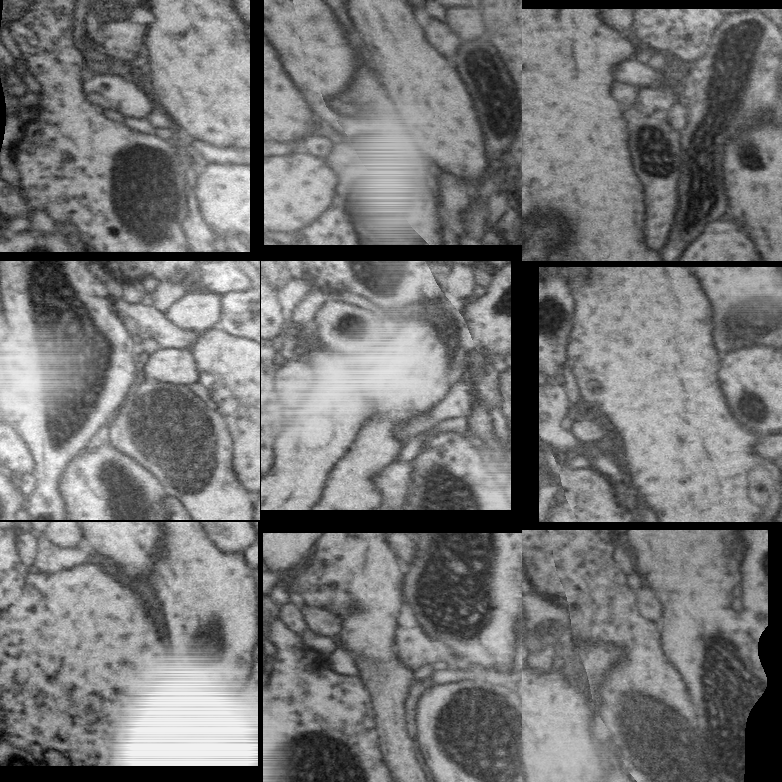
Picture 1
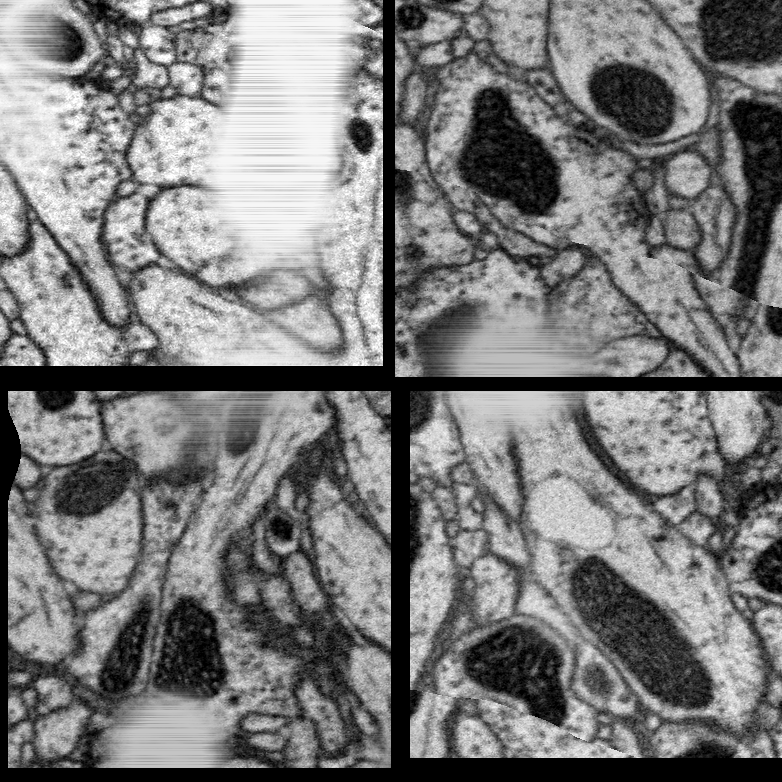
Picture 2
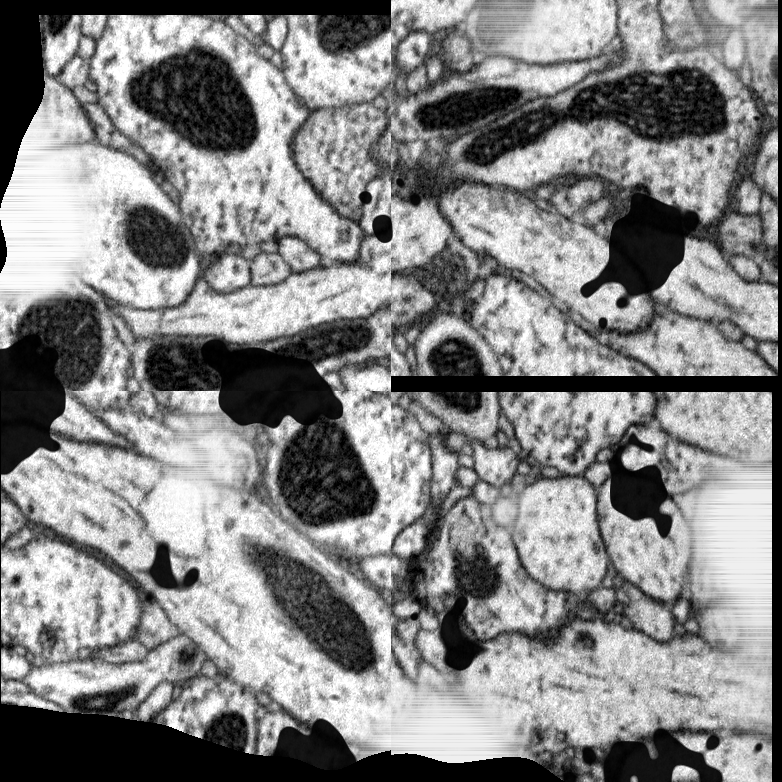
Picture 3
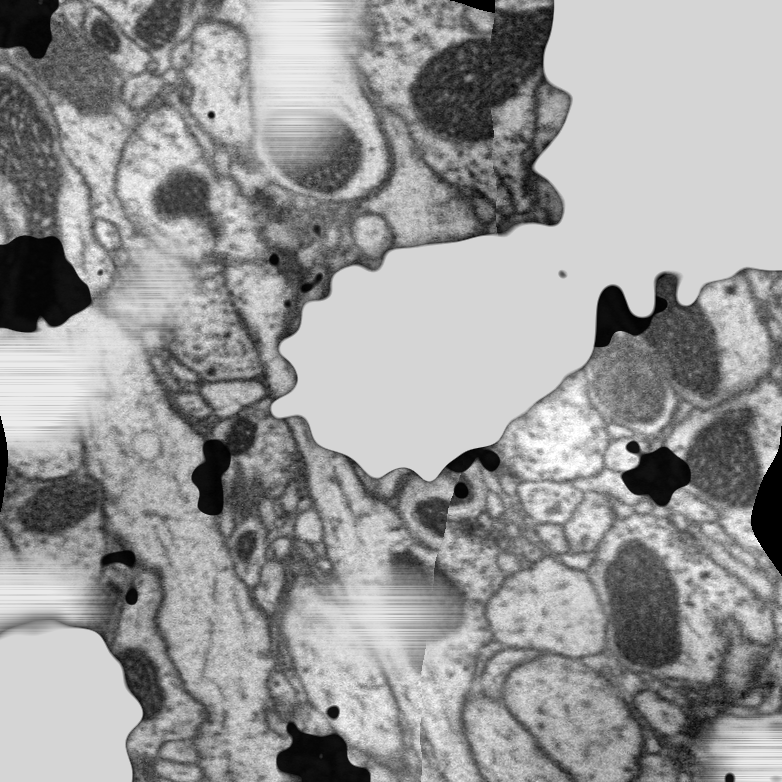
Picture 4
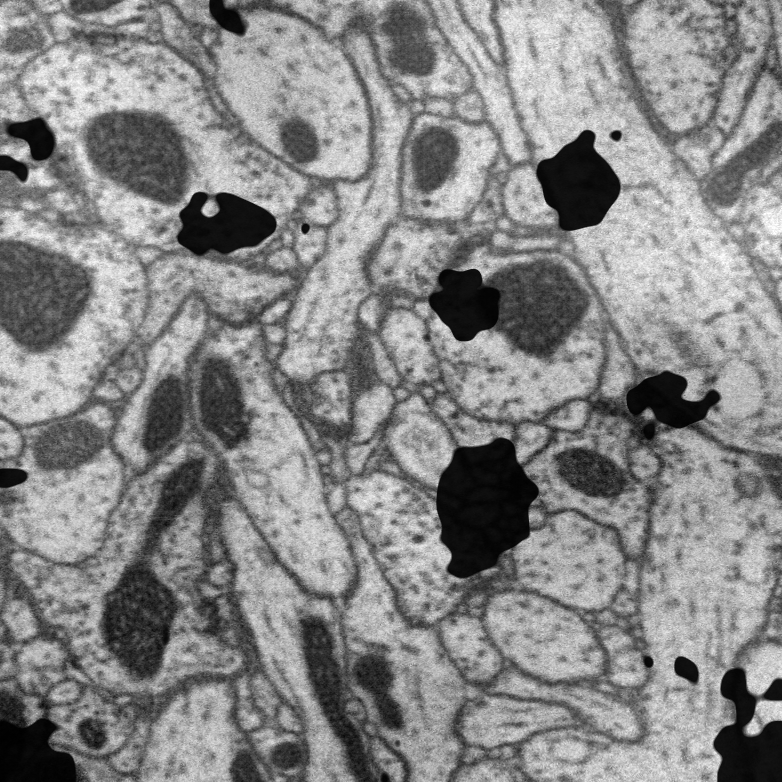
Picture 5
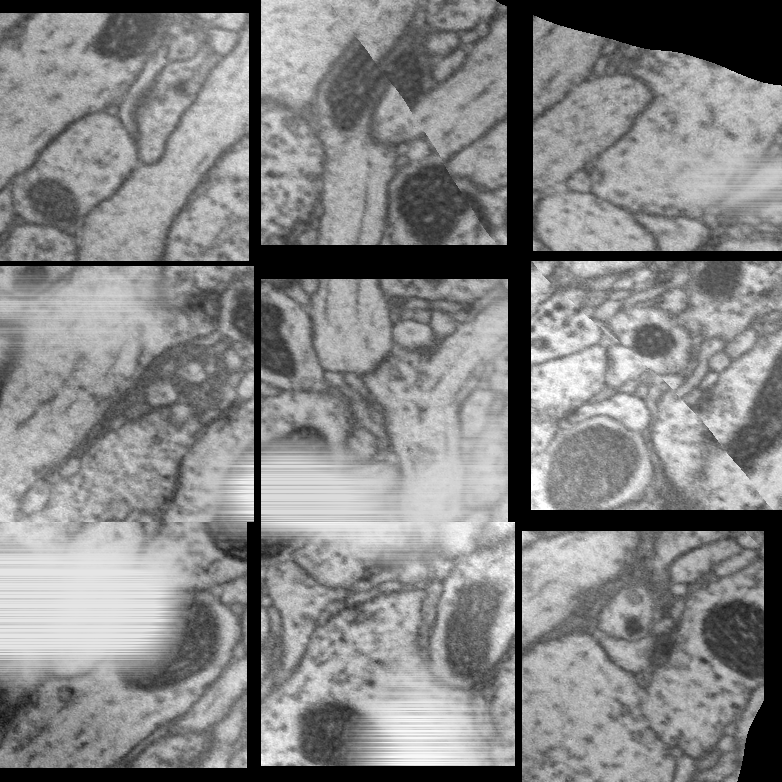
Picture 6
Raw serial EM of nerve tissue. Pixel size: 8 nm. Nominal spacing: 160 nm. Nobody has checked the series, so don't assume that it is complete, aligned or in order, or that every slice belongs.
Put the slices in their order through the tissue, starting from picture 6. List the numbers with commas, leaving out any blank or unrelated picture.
6, 1, 4, 2, 3, 5

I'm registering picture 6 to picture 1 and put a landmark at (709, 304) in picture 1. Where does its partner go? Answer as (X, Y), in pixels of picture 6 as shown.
(103, 212)

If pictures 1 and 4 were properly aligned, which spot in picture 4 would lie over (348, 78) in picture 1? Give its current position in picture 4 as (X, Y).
(447, 696)

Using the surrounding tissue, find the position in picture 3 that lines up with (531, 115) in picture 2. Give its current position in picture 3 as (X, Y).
(158, 128)

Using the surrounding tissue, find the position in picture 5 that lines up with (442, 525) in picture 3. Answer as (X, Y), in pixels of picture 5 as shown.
(566, 447)

